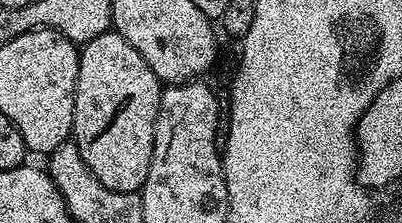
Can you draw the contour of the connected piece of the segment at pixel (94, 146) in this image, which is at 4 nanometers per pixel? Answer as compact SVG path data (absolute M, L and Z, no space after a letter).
M110 30L99 34L99 38L91 38L80 49L72 139L79 146L79 154L83 154L83 162L87 162L91 174L95 174L103 186L120 192L140 193L151 166L153 131L162 91L162 81L157 79L151 66L143 62L139 50L117 32Z

